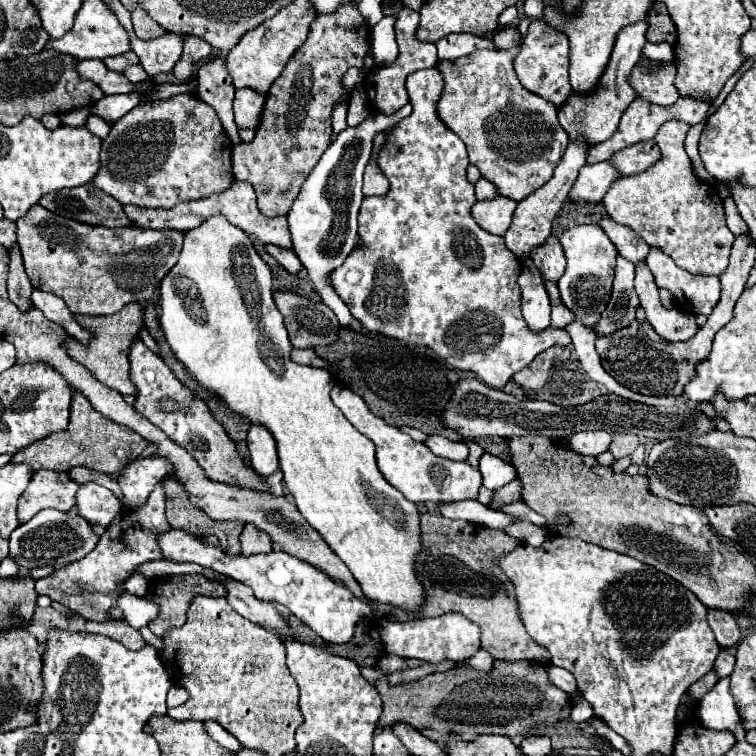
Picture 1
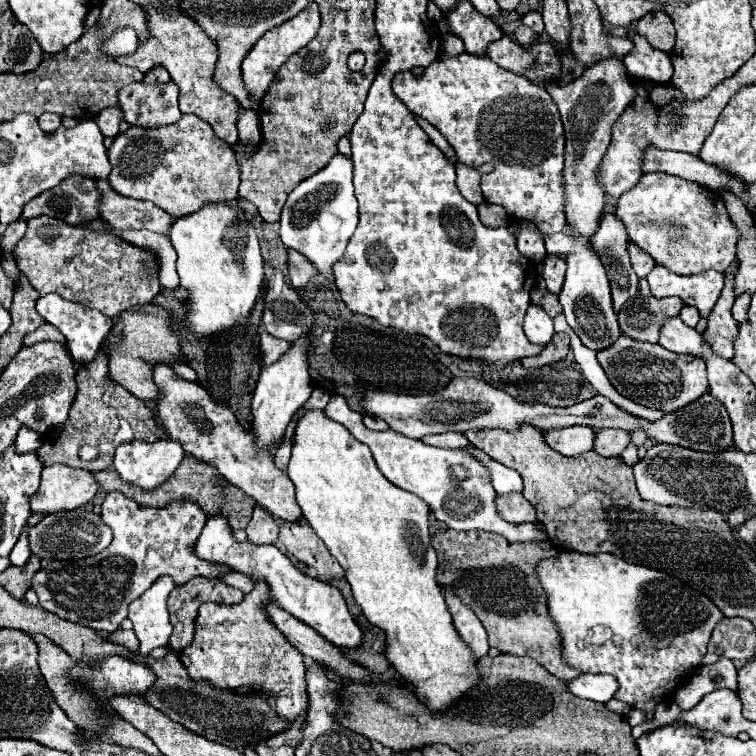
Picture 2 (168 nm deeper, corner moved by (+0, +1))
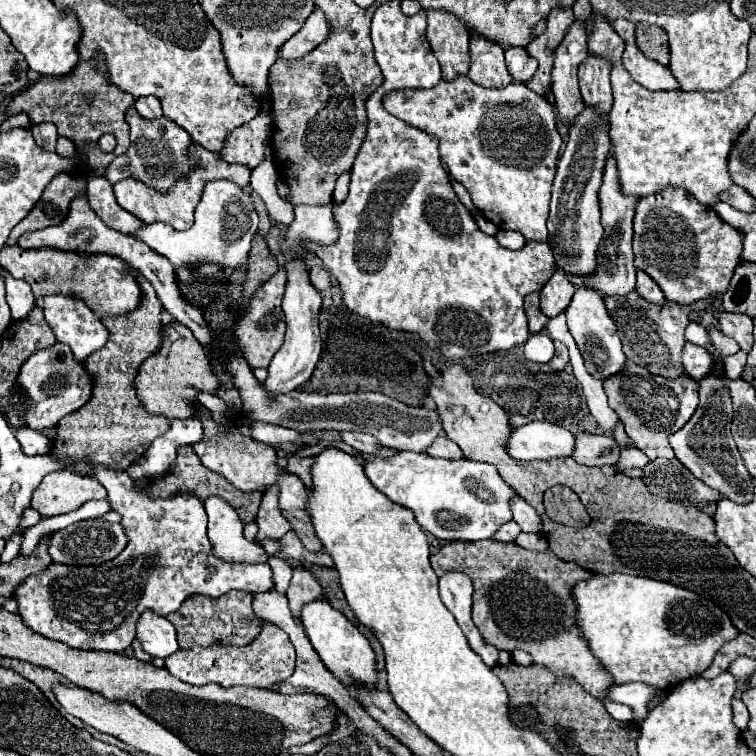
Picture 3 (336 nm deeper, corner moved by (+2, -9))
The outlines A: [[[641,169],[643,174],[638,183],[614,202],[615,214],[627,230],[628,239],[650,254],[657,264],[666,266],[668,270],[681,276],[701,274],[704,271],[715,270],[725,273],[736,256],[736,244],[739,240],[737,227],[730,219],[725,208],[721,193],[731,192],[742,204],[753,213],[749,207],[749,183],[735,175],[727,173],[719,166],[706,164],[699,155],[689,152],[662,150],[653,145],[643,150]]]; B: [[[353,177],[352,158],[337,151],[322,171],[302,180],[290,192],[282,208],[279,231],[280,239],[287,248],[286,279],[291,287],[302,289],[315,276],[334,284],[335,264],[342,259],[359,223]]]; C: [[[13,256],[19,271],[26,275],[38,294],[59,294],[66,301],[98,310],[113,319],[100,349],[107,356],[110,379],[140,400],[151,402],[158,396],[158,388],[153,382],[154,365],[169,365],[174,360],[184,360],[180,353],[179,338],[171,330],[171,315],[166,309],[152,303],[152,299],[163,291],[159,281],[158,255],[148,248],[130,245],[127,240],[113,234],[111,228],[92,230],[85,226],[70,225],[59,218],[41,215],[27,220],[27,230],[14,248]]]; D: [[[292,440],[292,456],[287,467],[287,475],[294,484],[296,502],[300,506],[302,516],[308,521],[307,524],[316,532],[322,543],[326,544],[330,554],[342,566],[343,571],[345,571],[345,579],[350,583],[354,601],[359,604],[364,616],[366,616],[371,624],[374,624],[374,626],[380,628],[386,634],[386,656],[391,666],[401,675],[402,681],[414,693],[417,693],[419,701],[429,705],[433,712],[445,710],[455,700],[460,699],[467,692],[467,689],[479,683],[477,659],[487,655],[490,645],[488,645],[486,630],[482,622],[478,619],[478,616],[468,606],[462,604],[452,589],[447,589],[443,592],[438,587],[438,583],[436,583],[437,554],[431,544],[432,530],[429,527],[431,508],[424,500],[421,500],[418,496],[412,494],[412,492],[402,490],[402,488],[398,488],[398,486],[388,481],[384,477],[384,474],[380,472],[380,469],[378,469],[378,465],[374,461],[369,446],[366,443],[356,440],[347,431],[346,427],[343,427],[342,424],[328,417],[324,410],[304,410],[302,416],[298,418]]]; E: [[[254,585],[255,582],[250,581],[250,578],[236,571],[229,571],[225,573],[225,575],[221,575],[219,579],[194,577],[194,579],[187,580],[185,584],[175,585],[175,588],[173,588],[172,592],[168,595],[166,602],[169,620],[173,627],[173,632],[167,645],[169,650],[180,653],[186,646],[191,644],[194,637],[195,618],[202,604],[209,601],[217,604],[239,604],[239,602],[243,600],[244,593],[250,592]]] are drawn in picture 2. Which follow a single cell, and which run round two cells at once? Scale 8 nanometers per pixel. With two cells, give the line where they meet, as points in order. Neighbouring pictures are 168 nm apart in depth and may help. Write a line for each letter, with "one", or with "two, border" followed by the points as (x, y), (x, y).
A: two, border (643, 173), (662, 171), (689, 181), (695, 181), (720, 193)
B: two, border (287, 249), (290, 248), (301, 253), (316, 270), (317, 275)
C: two, border (151, 303), (139, 304), (125, 309), (113, 319)
D: two, border (444, 592), (445, 606), (451, 616), (453, 628), (477, 658)
E: two, border (220, 578), (222, 581), (245, 592)

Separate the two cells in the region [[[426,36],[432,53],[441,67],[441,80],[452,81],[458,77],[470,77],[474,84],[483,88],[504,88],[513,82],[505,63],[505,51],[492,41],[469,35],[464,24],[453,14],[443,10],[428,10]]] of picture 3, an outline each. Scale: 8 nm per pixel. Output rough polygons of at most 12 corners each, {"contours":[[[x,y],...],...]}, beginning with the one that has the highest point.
{"contours":[[[428,10],[426,36],[441,80],[468,77],[470,35],[443,10]],[[471,35],[470,80],[483,88],[513,82],[505,51]]]}

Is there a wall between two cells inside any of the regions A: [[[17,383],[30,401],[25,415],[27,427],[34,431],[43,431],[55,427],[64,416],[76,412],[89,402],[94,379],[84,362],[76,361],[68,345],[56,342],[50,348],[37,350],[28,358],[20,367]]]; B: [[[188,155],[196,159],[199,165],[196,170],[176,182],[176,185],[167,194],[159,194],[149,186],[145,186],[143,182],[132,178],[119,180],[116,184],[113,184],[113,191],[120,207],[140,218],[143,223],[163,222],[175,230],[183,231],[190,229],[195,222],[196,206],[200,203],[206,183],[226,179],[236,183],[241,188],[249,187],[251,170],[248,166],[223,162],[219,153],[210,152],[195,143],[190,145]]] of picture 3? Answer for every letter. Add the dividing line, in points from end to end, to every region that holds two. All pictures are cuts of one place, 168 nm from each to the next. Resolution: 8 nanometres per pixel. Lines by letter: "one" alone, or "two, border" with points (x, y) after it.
A: one
B: one

